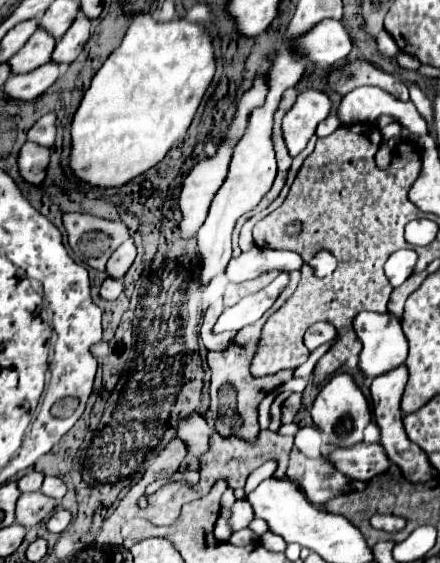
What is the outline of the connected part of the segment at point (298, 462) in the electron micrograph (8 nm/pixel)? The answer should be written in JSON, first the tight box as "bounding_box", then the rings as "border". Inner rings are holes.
{"bounding_box":[285,448,349,506],"border":[[[293,448],[285,476],[289,480],[299,480],[299,488],[303,488],[305,496],[319,506],[343,492],[349,492],[349,478],[339,474],[335,468],[329,468],[325,452],[311,460]]]}

